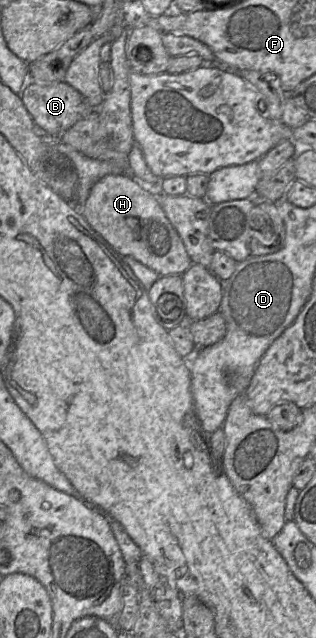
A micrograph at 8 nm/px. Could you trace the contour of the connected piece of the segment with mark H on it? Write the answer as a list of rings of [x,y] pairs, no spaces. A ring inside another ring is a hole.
[[[110,174],[98,180],[90,189],[82,206],[82,215],[90,227],[117,253],[129,256],[160,276],[182,275],[192,264],[182,239],[167,218],[158,196],[150,193],[138,180],[128,174]]]

